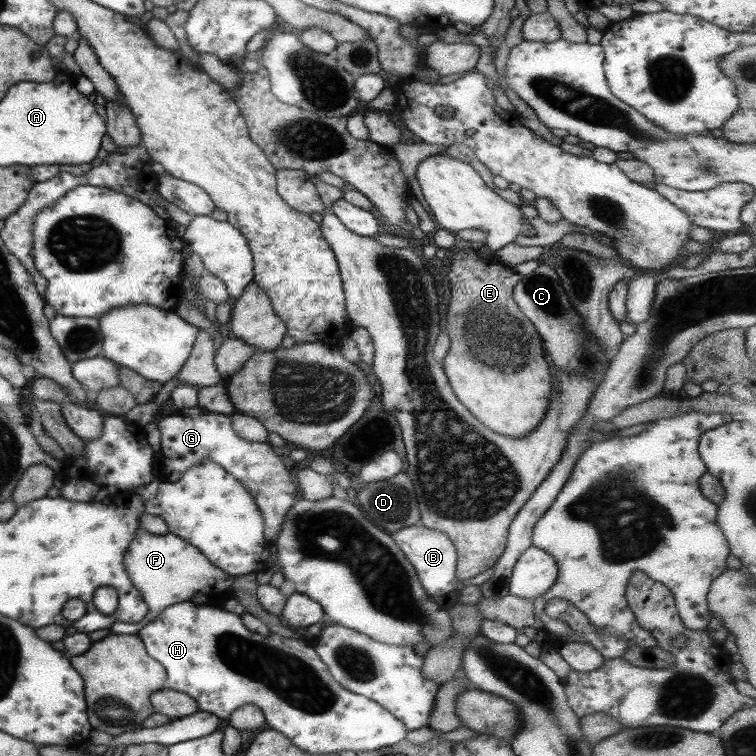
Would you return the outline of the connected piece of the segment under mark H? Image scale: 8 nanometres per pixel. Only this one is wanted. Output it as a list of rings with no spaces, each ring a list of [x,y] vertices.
[[[190,600],[178,602],[165,608],[157,618],[136,632],[136,636],[142,641],[147,654],[165,668],[165,688],[187,694],[198,704],[199,711],[209,712],[218,719],[228,719],[235,709],[253,703],[263,713],[269,728],[281,732],[303,752],[373,752],[405,739],[407,728],[390,712],[374,700],[349,692],[333,681],[327,667],[312,650],[311,643],[283,639],[274,633],[267,637],[254,634],[245,629],[240,616],[235,613],[210,604],[196,605]]]

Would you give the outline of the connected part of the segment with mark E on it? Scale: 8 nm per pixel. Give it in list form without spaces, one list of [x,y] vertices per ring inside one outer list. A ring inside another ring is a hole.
[[[456,247],[447,258],[448,287],[450,299],[446,313],[446,333],[450,340],[449,348],[442,358],[442,369],[447,377],[449,386],[455,398],[489,430],[519,438],[531,432],[545,417],[545,410],[551,396],[551,372],[549,362],[543,352],[539,334],[530,320],[518,309],[512,298],[515,284],[522,278],[521,269],[509,268],[499,262],[493,252],[485,252],[484,256],[477,256],[471,249],[460,250]]]

